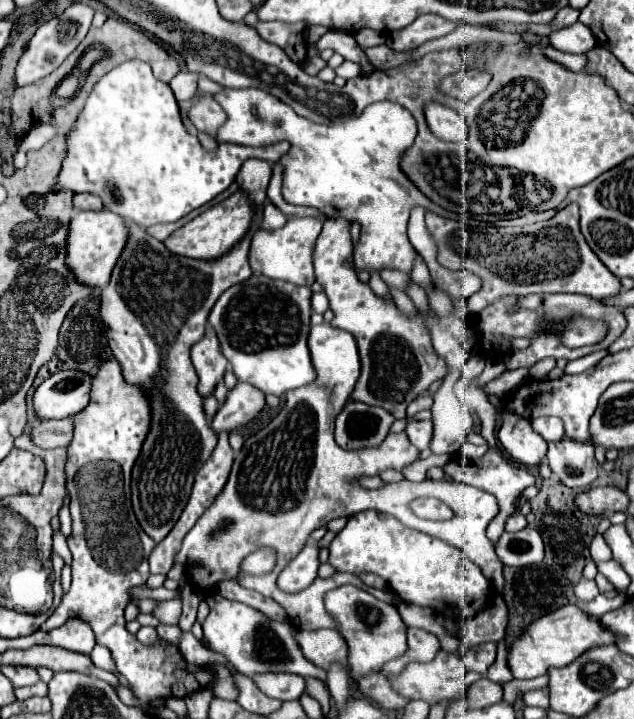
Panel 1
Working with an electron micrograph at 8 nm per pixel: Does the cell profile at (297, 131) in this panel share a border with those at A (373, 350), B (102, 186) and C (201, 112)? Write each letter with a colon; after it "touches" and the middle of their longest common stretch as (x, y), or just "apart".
A: touches (340, 217)
B: touches (261, 146)
C: touches (224, 114)

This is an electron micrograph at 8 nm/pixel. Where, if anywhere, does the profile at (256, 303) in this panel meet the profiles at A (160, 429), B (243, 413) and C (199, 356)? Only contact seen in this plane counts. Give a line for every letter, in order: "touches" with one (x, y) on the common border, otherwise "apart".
A: touches (222, 293)
B: touches (254, 386)
C: touches (219, 344)

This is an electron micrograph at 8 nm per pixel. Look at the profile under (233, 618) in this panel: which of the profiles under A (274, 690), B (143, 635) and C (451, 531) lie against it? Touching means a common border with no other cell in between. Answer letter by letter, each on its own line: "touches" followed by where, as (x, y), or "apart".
A: touches (279, 672)
B: apart
C: touches (292, 624)

